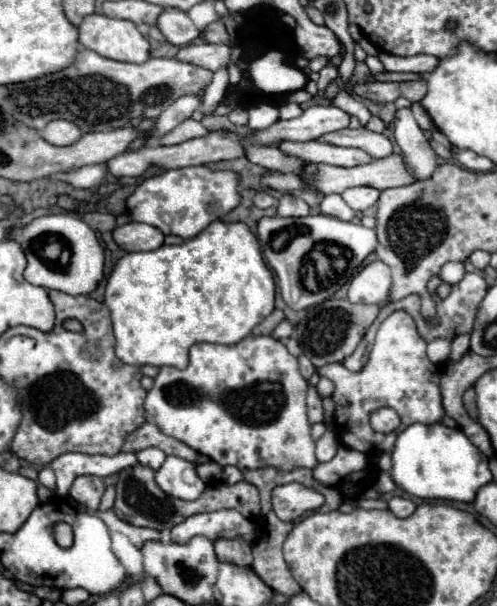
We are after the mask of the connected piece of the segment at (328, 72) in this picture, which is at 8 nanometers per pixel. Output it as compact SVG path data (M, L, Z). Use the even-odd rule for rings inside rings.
M326 65L326 67L320 71L318 89L320 89L320 91L324 91L324 89L326 89L326 85L328 85L330 81L334 81L336 77L338 77L338 69L336 69L336 65Z

